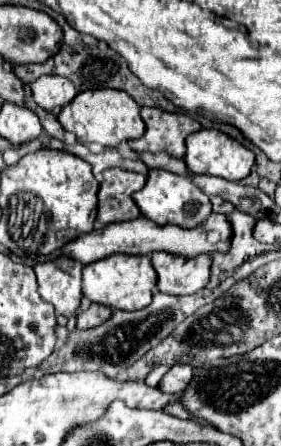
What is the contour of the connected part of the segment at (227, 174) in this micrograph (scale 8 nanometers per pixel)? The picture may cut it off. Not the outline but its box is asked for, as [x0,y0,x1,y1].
[184,129,254,181]

